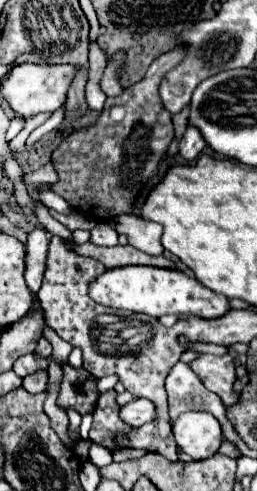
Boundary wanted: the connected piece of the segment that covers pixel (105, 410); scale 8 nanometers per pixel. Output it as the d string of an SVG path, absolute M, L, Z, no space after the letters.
M104 391L98 399L98 405L92 413L94 423L90 429L90 439L106 449L114 451L122 451L116 449L116 441L120 435L128 433L128 429L132 429L130 425L124 425L124 421L120 421L120 405L116 403L116 391Z

